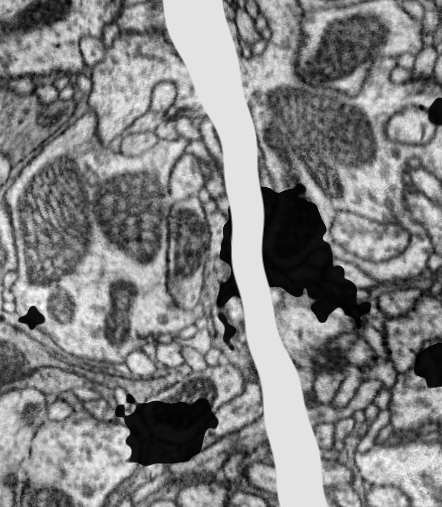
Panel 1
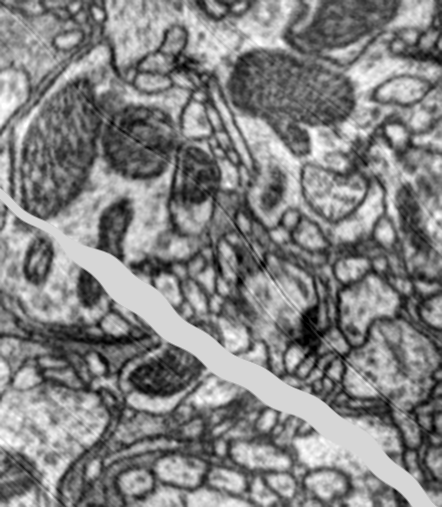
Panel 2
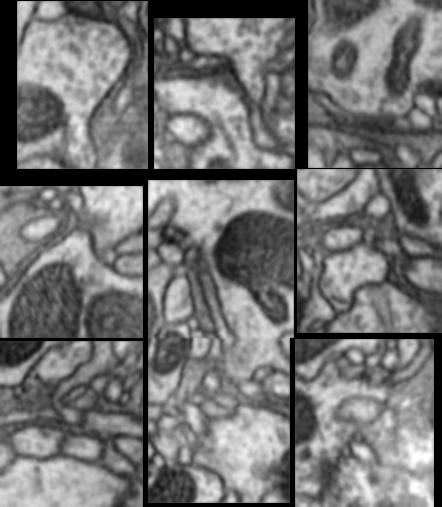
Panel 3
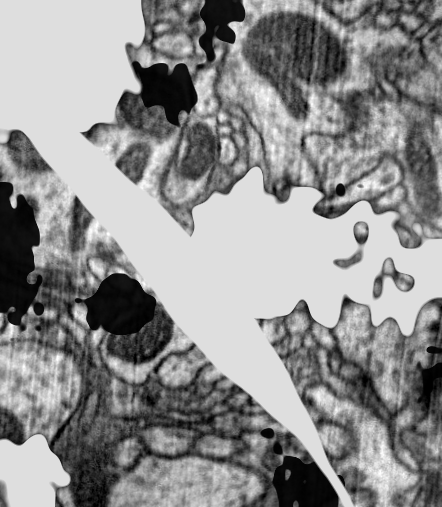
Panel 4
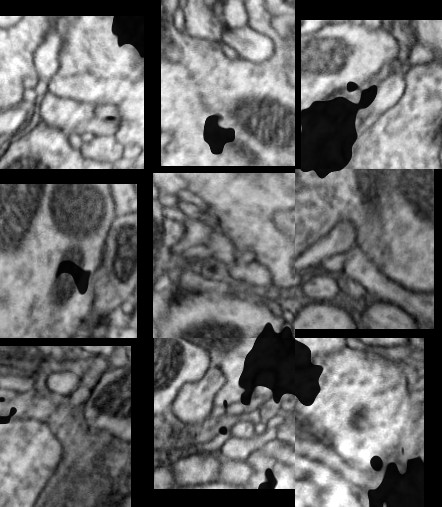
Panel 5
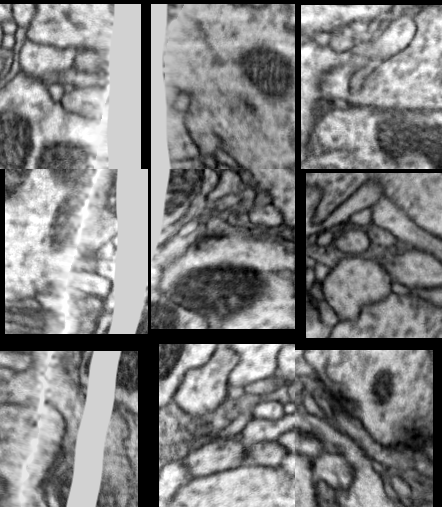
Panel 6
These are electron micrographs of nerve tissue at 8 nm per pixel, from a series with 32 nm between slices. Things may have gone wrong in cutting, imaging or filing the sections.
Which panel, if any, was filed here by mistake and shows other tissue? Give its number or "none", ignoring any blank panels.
none

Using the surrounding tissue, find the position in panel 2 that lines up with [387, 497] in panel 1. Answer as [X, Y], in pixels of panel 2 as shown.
[322, 481]

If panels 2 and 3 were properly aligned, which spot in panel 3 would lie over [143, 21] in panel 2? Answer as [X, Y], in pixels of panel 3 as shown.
[126, 202]

